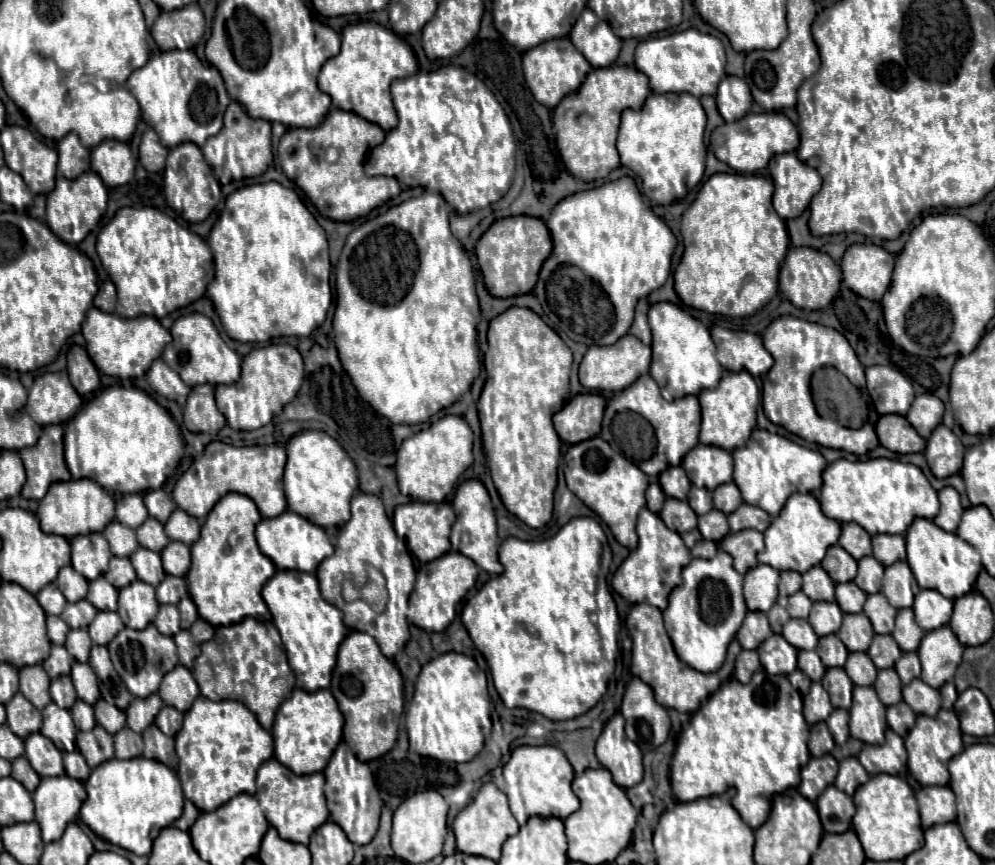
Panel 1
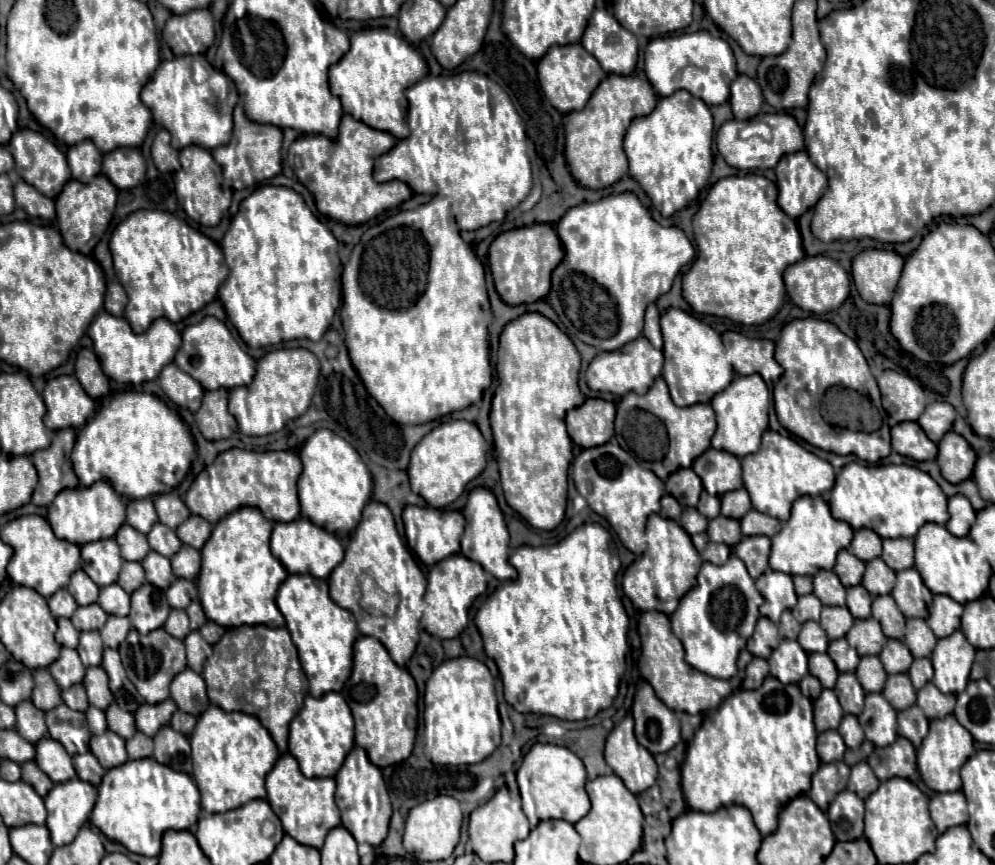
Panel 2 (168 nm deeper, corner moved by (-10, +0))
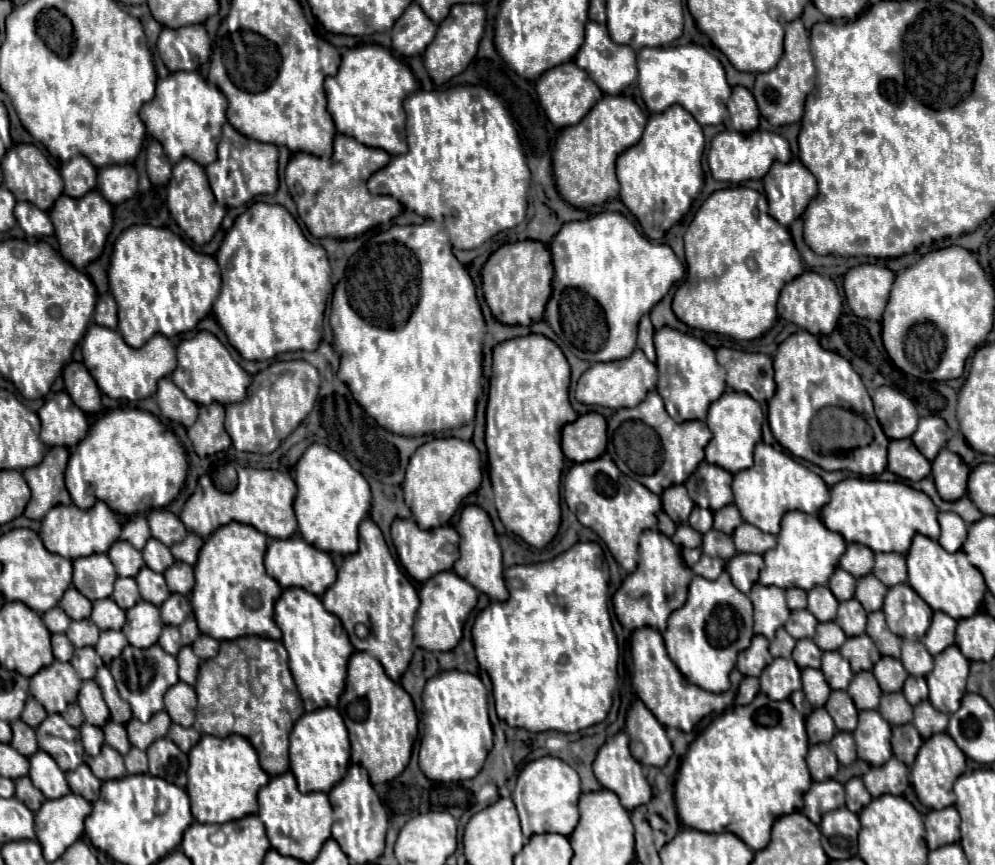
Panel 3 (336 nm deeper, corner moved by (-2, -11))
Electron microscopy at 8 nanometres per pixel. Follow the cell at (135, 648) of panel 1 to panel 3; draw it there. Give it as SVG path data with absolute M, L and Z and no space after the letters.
M158 644L150 646L150 648L132 648L126 646L124 652L112 660L110 664L110 672L116 680L118 692L120 696L124 696L124 700L130 704L134 718L138 718L140 722L148 722L156 712L164 710L164 692L178 682L178 662L176 656L164 652Z

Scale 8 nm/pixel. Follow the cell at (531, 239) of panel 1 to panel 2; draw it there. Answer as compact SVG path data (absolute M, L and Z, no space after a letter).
M536 223L532 227L500 233L492 241L488 251L488 263L498 295L510 305L532 303L546 297L550 289L550 275L556 269L556 265L562 261L562 257L564 257L562 243L554 227L548 223Z

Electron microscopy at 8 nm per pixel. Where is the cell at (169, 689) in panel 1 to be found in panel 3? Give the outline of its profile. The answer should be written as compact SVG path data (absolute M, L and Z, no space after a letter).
M178 682L164 696L166 712L180 726L192 726L196 716L196 690L190 684Z

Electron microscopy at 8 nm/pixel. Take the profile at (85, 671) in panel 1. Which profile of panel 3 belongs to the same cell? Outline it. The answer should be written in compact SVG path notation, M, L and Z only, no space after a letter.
M86 680L82 684L80 694L78 694L78 706L82 708L82 714L84 714L86 722L92 724L92 726L102 728L110 720L108 706L104 704L102 692L100 692L100 688L94 680Z

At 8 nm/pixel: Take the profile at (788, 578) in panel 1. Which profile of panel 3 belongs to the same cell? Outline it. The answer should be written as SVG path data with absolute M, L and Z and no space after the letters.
M788 588L786 602L788 602L790 610L802 610L802 608L806 608L806 592L800 588Z

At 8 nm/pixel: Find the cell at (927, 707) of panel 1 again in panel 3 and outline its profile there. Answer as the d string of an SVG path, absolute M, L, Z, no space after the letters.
M928 700L920 702L914 708L914 720L912 720L914 728L920 732L920 736L926 740L928 736L936 734L936 732L944 732L948 726L948 716L936 708L932 708L932 704Z

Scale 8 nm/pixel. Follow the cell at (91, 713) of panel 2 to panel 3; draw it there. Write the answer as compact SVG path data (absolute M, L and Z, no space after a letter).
M84 722L82 728L80 728L80 734L82 734L82 744L84 744L86 754L98 756L98 754L100 754L100 748L102 748L102 744L104 744L102 728L96 728L96 726Z

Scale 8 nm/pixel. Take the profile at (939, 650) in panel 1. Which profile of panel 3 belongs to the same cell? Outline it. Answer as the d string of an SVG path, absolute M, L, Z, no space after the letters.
M948 646L934 656L934 670L926 676L930 688L930 702L936 710L952 714L960 708L960 700L966 692L970 662L956 646Z

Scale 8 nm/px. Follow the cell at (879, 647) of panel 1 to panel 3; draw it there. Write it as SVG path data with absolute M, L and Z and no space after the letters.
M884 656L874 666L874 676L882 688L882 692L900 692L904 686L904 680L908 678L908 672L904 670L902 662L890 656Z

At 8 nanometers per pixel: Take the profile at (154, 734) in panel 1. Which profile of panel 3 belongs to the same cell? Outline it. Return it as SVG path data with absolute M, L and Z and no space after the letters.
M160 738L160 740L152 742L146 752L148 752L152 776L160 776L180 788L186 786L188 756L184 752L180 752L180 748L176 748L176 744L172 744L172 740Z

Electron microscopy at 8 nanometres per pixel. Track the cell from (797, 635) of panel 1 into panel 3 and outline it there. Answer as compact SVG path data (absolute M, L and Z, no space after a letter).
M810 638L798 640L792 652L792 658L796 660L798 668L820 668L820 656L822 650Z

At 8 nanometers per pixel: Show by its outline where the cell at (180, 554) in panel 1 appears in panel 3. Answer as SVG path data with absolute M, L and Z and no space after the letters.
M174 562L172 568L168 568L168 572L164 572L166 584L170 588L170 592L188 596L192 592L192 584L194 584L194 570L190 564L184 562Z

